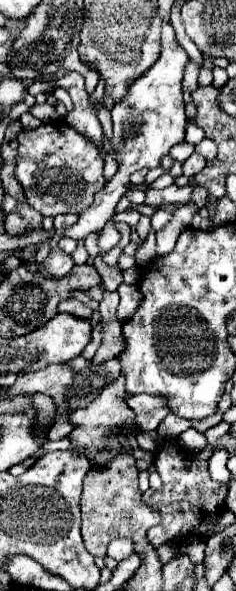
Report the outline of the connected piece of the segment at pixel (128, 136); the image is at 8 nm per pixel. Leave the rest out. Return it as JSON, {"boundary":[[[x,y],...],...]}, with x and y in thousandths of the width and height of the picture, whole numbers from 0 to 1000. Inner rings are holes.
{"boundary":[[[712,36],[686,39],[686,90],[669,103],[602,127],[585,130],[534,164],[483,178],[475,184],[475,208],[483,208],[483,228],[466,239],[466,249],[492,255],[500,269],[500,293],[449,310],[441,323],[407,330],[390,350],[373,357],[339,360],[339,371],[322,381],[297,381],[271,387],[271,401],[297,404],[364,404],[381,394],[424,391],[449,374],[483,364],[483,350],[508,340],[508,333],[542,323],[551,296],[585,286],[653,286],[678,279],[678,269],[720,259],[720,252],[746,242],[780,239],[788,228],[788,191],[780,191],[780,168],[771,168],[771,130],[788,107],[805,103],[797,90],[754,76],[737,49]]]}

